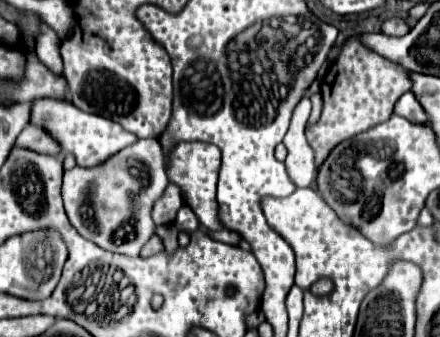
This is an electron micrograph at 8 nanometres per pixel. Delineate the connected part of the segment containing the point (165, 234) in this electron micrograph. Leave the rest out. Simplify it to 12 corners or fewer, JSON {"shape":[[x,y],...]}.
{"shape":[[173,224],[157,226],[155,234],[163,238],[165,252],[177,250],[179,230]]}

